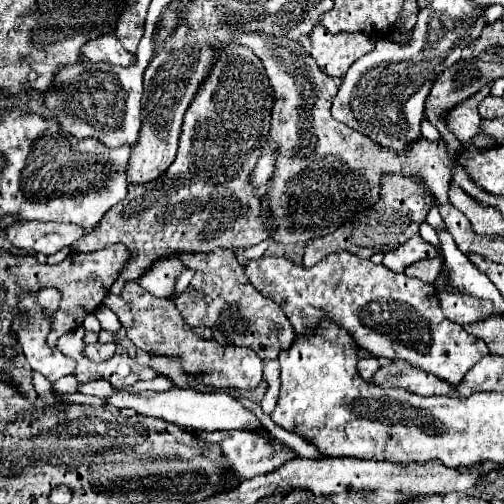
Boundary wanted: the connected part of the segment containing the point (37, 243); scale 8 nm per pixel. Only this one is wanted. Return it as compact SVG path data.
M17 222L7 228L9 244L27 254L55 254L57 250L71 246L79 236L83 236L83 228L75 224Z

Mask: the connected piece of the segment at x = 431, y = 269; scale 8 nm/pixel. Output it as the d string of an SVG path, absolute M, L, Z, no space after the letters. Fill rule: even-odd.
M431 258L431 260L413 262L413 264L409 264L405 268L405 274L407 276L417 276L423 282L433 282L437 278L437 274L439 274L439 260Z

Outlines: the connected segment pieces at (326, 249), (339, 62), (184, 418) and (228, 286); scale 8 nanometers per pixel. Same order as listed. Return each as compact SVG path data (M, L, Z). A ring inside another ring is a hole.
M383 174L381 176L381 190L379 190L379 202L365 208L361 214L355 214L349 222L333 230L331 234L323 238L315 238L307 242L305 254L303 254L303 266L311 268L325 256L333 252L347 250L351 254L357 254L359 258L371 258L377 252L387 252L391 248L401 246L415 234L419 234L419 226L425 222L427 212L437 206L437 200L425 186L425 182L419 176L403 176L403 174Z
M315 26L309 38L311 56L331 78L343 78L343 74L351 68L355 60L375 48L375 40L361 32L331 34L323 26Z
M93 380L77 386L77 392L81 394L91 394L103 398L107 404L115 408L133 408L137 414L143 416L153 416L171 424L177 424L185 430L255 430L255 426L261 428L261 422L253 412L243 408L239 400L225 392L195 392L195 390L181 390L181 388L171 388L165 392L127 392L127 390L115 390L107 380Z
M215 250L211 254L187 254L181 260L187 268L195 268L197 274L189 288L177 296L175 304L187 324L193 328L217 328L225 340L233 346L245 346L255 350L261 360L273 360L281 350L289 350L295 340L295 330L287 322L283 310L255 290L247 280L245 270L237 264L235 254L229 250Z

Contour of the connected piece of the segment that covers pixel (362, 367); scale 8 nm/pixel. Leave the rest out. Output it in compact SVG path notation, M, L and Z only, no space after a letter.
M361 356L361 360L357 362L357 368L359 368L359 374L371 382L371 374L377 370L377 358L375 356Z

